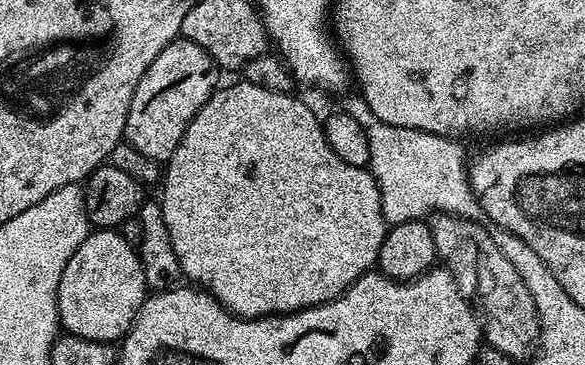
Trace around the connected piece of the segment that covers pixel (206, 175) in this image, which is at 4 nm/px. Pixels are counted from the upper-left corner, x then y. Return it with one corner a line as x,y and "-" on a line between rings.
246,81
238,82
232,87
223,85
216,90
199,110
197,117
189,121
189,129
185,129
181,145
177,145
173,157
167,160
161,175
161,206
165,225
169,228
173,253
177,253
177,261
181,261
184,276
192,284
210,291
211,296
232,315
239,315
242,319
260,319
262,315
292,315
295,311
303,311
306,307
316,307
336,299
342,291
348,291
362,275
372,270
378,264
381,241
385,241
389,224
383,216
381,193
370,170
367,167
348,165
346,161
341,161
341,157
337,157
337,153
333,153
333,149
329,149
320,116
315,116
315,111
309,104
294,99
294,94
291,93
277,93

